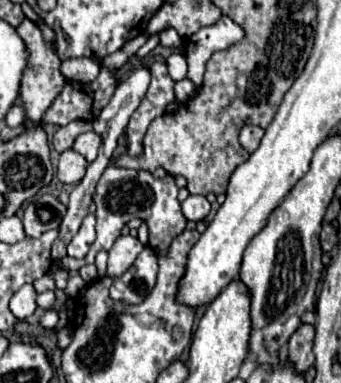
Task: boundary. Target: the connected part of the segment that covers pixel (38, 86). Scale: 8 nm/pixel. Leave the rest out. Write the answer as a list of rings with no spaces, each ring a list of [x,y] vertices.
[[[24,19],[22,25],[16,31],[22,37],[22,41],[26,45],[26,51],[28,51],[28,63],[24,67],[22,83],[20,83],[20,99],[22,99],[22,105],[26,109],[26,115],[30,117],[30,121],[40,123],[42,113],[50,107],[50,103],[62,91],[66,79],[60,73],[60,59],[58,59],[58,55],[52,51],[52,47],[48,47],[48,43],[44,43],[42,31],[38,29],[36,23],[32,23],[30,19]]]

